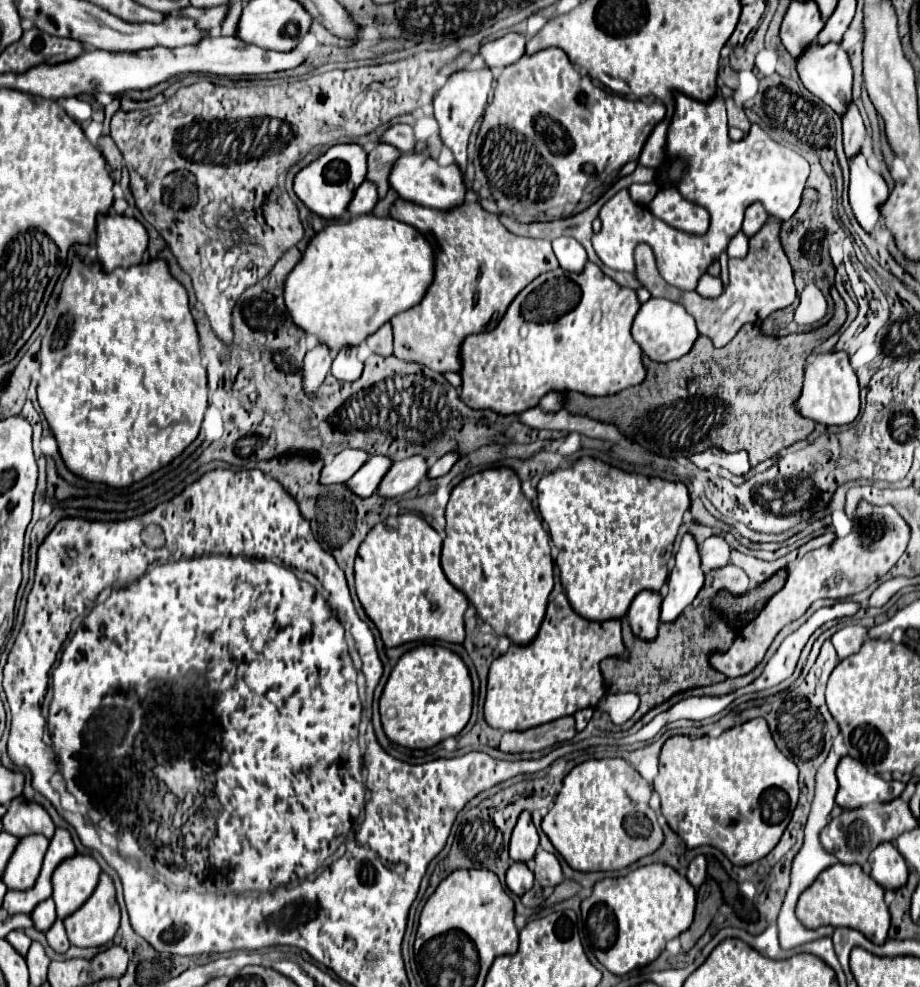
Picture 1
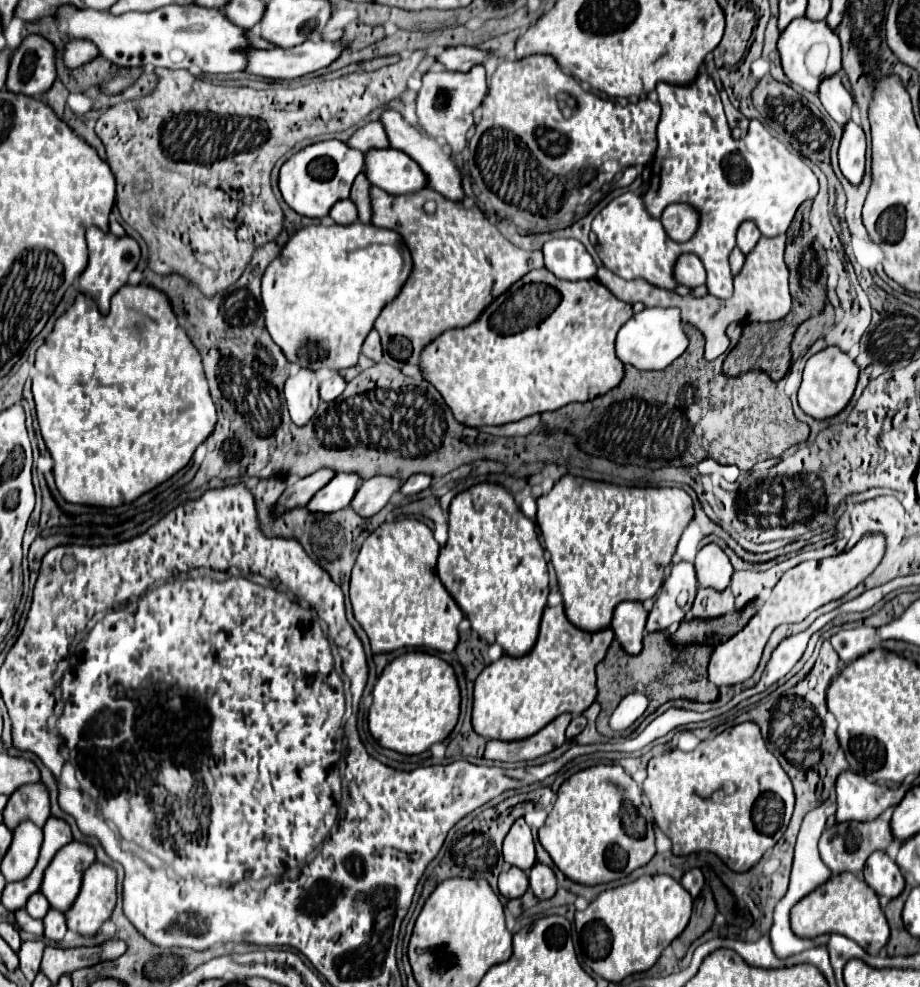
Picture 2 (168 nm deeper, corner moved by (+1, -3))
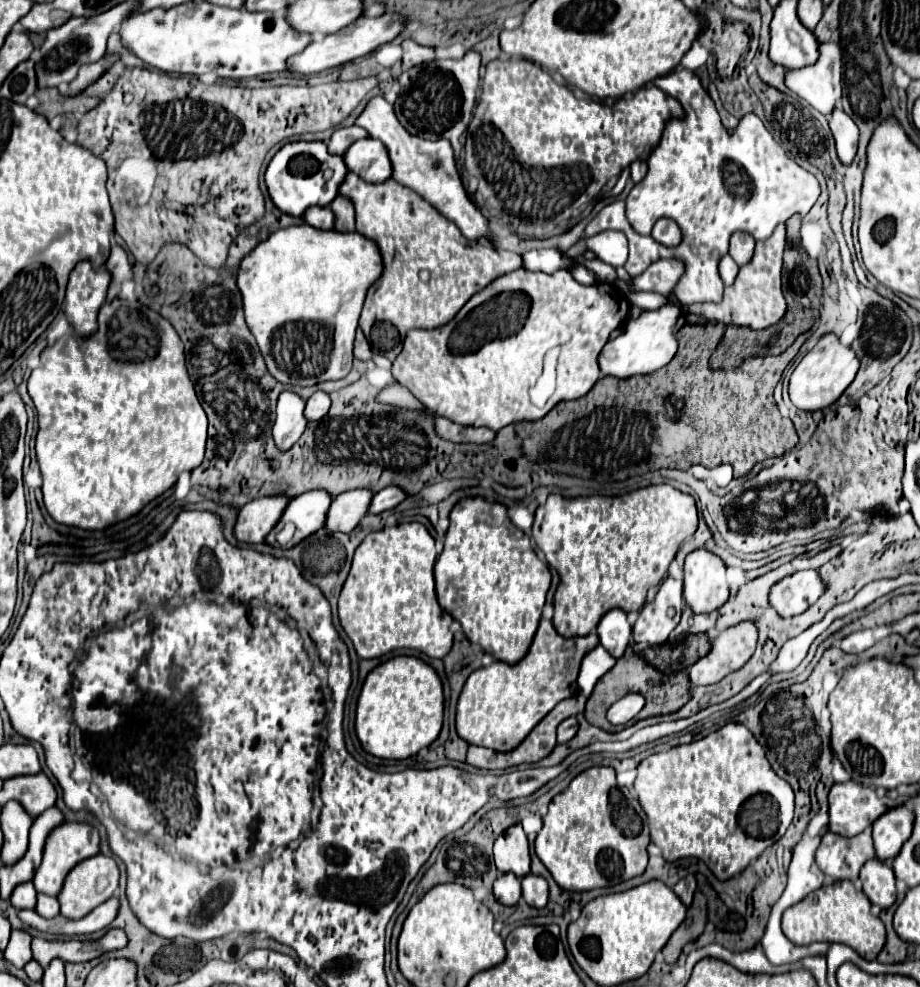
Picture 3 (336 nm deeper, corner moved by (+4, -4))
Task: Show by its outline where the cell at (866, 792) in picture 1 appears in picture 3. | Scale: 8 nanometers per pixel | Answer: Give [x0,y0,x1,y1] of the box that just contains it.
[829,781,887,837]

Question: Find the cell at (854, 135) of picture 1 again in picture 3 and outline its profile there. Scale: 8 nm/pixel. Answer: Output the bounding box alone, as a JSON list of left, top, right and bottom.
[785,43,843,117]

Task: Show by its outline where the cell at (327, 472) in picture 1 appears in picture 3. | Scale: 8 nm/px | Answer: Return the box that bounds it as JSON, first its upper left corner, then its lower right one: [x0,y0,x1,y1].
[233,497,289,543]

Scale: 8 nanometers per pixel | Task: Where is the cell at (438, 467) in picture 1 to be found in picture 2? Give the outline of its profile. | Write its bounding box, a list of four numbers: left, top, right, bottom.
[400,474,432,496]

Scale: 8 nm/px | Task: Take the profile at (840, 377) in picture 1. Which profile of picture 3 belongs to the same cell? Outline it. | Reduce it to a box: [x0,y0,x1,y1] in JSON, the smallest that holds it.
[789,333,859,411]

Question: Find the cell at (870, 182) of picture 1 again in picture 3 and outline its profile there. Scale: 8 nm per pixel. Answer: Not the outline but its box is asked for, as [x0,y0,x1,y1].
[829,107,859,165]

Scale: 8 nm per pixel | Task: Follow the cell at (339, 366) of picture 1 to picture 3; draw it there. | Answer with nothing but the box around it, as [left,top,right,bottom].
[305,391,329,421]

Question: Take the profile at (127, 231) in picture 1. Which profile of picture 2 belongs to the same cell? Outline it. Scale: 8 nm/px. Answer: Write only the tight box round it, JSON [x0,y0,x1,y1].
[80,226,140,314]

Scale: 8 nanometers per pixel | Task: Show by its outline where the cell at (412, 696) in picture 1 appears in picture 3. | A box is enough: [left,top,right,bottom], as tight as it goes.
[355,657,443,759]

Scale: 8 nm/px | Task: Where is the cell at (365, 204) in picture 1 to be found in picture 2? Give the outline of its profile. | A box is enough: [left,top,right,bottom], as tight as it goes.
[330,198,358,224]

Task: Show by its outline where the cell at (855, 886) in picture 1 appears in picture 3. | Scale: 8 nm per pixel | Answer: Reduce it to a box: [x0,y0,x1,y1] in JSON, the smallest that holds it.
[783,881,885,961]

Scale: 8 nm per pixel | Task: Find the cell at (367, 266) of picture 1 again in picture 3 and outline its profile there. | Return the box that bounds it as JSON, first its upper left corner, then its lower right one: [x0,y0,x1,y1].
[237,225,383,387]

